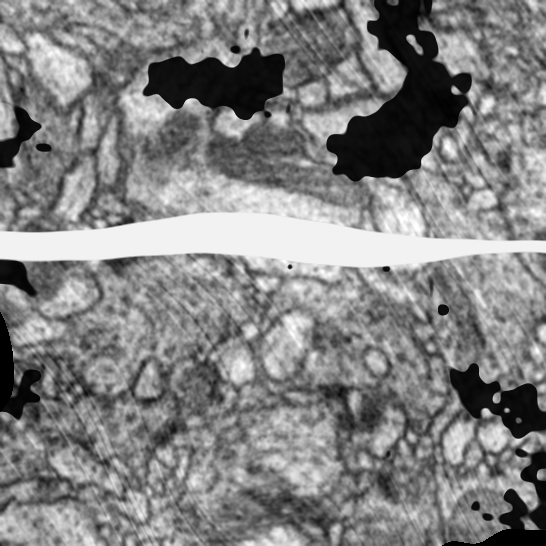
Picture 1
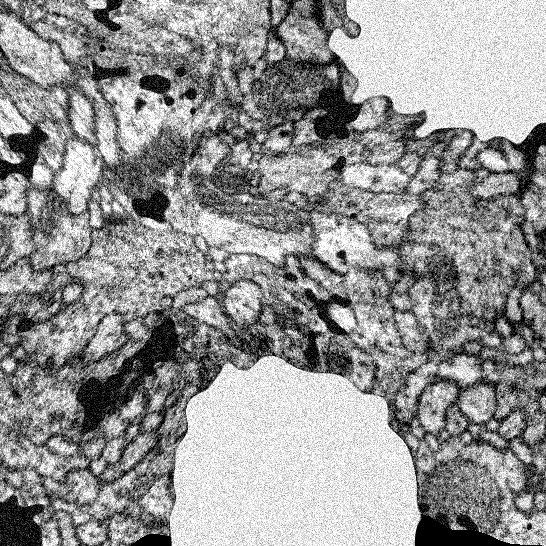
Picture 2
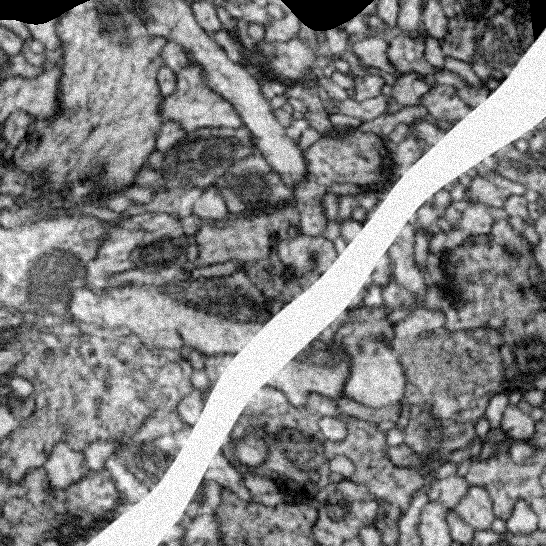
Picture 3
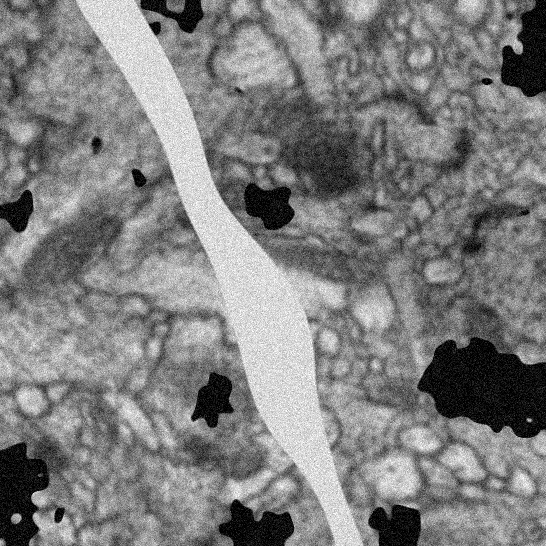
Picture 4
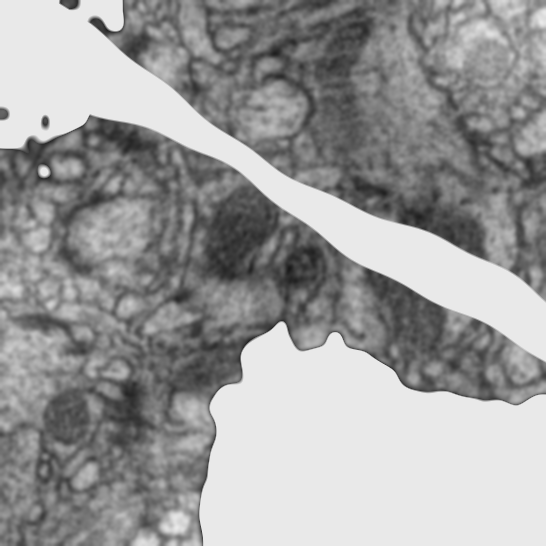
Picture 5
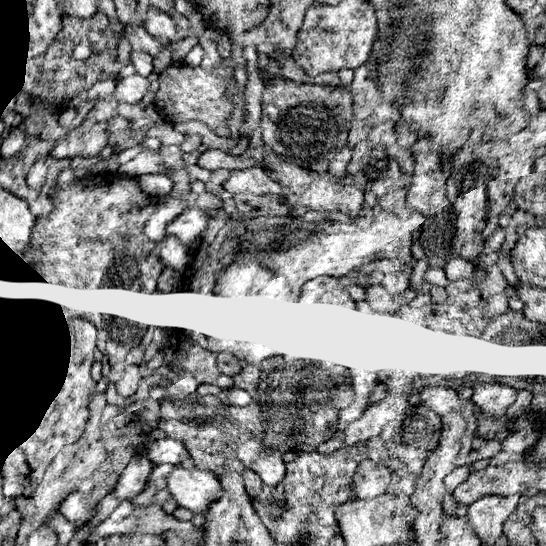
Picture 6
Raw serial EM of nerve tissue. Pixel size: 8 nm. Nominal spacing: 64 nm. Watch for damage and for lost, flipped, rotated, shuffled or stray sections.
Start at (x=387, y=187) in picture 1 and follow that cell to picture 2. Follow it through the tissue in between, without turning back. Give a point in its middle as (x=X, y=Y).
(x=342, y=244)

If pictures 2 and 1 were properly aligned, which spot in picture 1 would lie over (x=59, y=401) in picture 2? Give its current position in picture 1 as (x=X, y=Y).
(x=116, y=428)

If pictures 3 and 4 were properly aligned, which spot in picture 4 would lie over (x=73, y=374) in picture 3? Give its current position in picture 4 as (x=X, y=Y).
(x=18, y=327)

